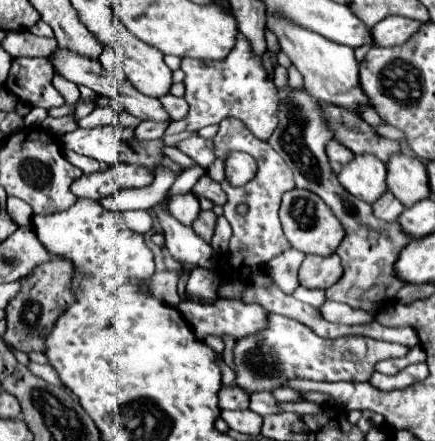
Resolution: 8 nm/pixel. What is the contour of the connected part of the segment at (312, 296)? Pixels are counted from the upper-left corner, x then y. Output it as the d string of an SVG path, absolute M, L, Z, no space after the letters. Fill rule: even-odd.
M301 286L295 288L293 296L295 296L297 300L313 306L313 308L321 308L321 306L325 304L325 300L327 300L327 298L325 298L325 290L309 290L309 288L301 288Z

